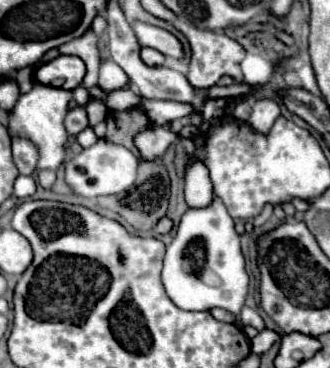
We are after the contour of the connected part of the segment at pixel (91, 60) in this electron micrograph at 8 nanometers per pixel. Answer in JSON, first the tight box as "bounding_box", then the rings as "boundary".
{"bounding_box":[58,30,100,88],"boundary":[[[90,30],[86,36],[80,36],[78,40],[70,40],[70,44],[62,44],[58,48],[60,54],[74,54],[86,62],[86,76],[82,86],[92,88],[98,84],[98,70],[100,70],[100,48],[98,48],[98,36]]]}

